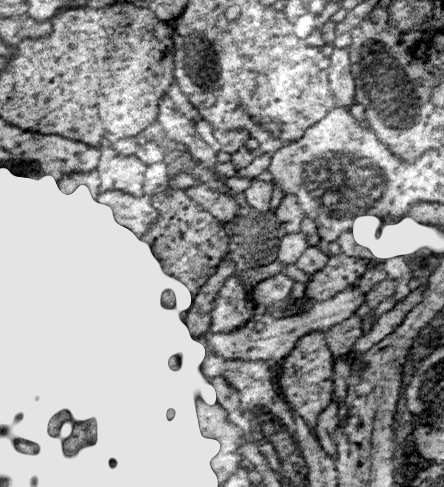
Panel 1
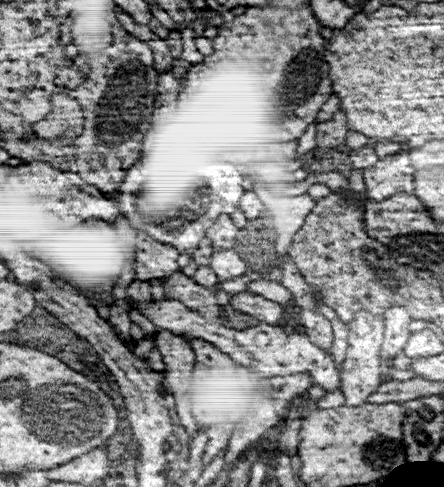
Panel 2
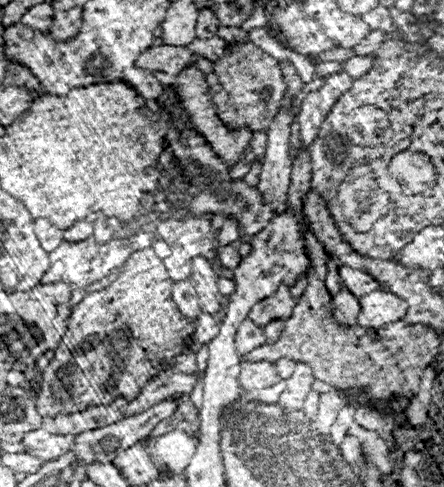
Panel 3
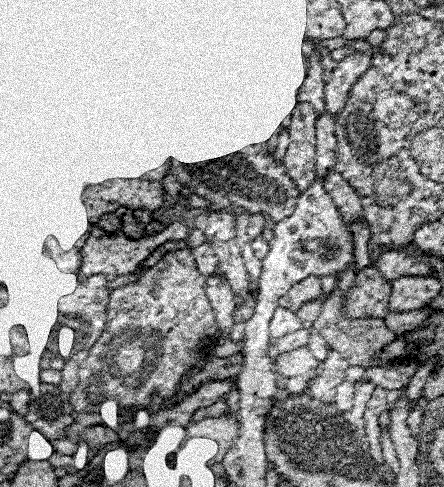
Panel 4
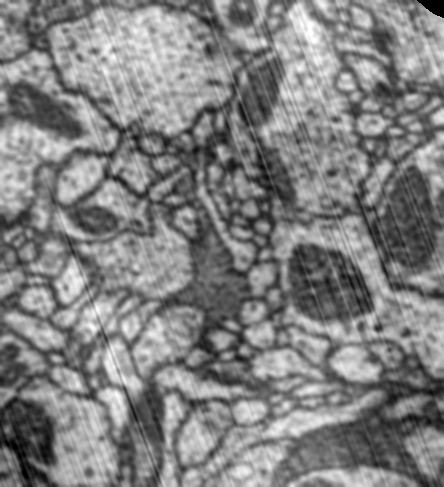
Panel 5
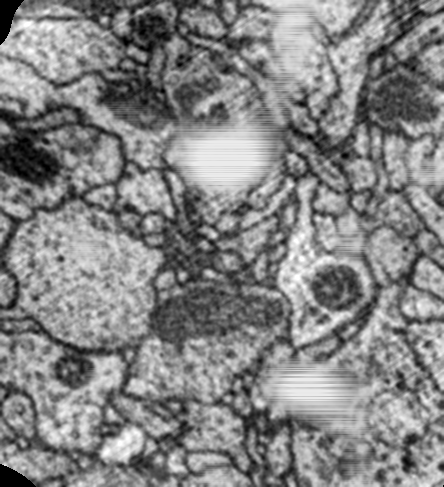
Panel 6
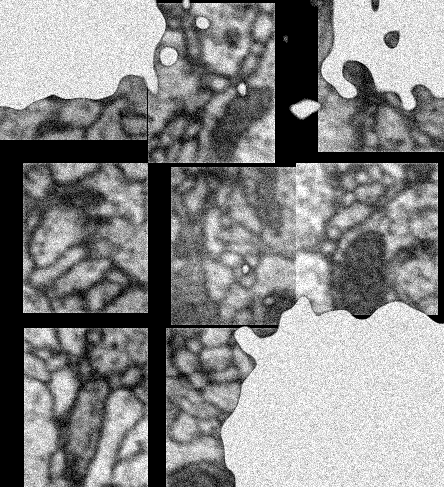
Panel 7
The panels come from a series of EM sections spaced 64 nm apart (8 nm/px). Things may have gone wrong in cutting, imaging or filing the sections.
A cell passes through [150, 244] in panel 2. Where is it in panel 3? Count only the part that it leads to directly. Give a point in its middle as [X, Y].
[345, 306]

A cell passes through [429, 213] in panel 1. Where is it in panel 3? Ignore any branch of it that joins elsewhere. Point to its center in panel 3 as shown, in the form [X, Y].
[356, 283]

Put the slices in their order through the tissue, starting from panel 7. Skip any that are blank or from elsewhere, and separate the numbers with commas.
7, 5, 1, 2, 6, 4, 3

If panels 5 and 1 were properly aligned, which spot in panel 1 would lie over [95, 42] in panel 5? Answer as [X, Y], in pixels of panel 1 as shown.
[28, 84]

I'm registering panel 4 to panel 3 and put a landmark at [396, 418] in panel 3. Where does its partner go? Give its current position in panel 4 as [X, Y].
[431, 398]

